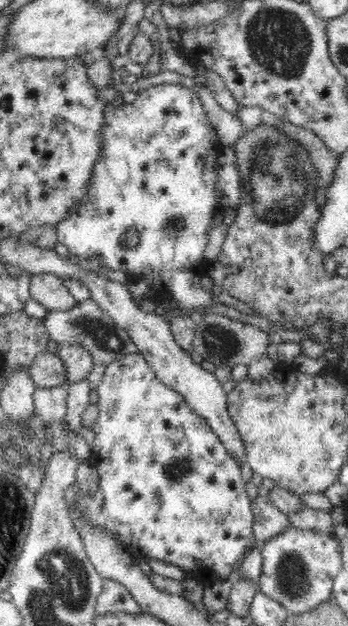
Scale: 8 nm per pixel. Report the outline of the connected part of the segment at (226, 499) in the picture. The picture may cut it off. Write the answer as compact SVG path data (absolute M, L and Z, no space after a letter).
M128 353L122 355L119 359L112 361L106 365L106 371L102 382L97 387L99 395L98 419L91 427L95 433L94 447L89 463L96 466L99 475L98 490L92 494L87 495L79 489L74 493L75 507L81 513L81 518L85 519L87 523L91 523L91 527L99 527L103 529L108 535L111 535L116 541L127 551L128 554L135 558L146 560L148 558L156 559L167 564L176 565L184 572L188 573L190 577L207 584L211 581L224 580L233 572L233 567L238 560L243 560L249 551L256 547L253 545L253 523L254 513L252 510L252 503L250 497L246 492L246 483L242 479L239 463L231 456L231 453L224 447L220 441L219 435L208 425L204 417L199 416L184 399L180 393L171 390L164 382L160 382L154 371L150 368L148 362L139 353Z

